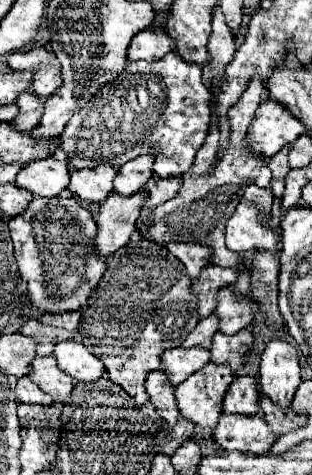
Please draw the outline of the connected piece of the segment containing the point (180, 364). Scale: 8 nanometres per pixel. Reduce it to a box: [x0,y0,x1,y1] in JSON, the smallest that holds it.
[163,347,211,385]

